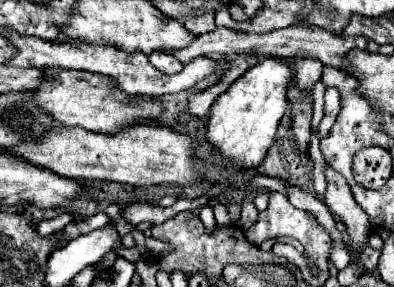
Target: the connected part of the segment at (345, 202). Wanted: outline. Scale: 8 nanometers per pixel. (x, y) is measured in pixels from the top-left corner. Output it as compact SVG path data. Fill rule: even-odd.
M328 166L326 178L328 178L328 188L326 188L326 194L324 194L324 202L330 208L330 212L346 224L350 248L354 252L362 252L368 246L368 236L370 236L368 216L356 204L352 192L348 190L344 176L340 176L336 170L332 170Z

